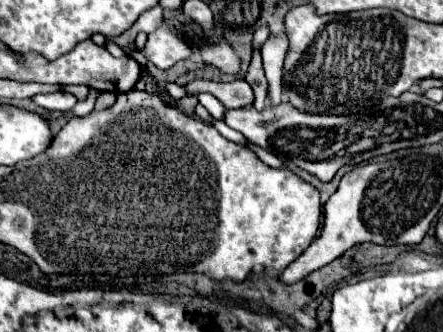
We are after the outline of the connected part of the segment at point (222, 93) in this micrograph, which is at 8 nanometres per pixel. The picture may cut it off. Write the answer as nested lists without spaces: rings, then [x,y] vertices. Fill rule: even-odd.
[[[194,80],[186,86],[188,92],[210,92],[214,94],[226,108],[246,108],[254,102],[254,92],[246,80],[234,82],[206,82]]]

